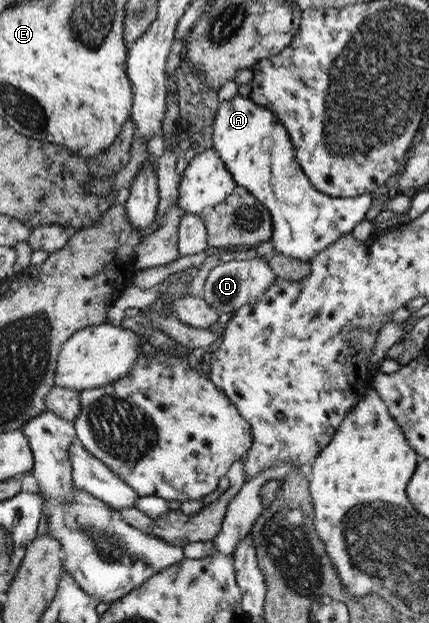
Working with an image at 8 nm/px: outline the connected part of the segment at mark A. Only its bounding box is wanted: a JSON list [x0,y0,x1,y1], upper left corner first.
[213,94,372,262]

